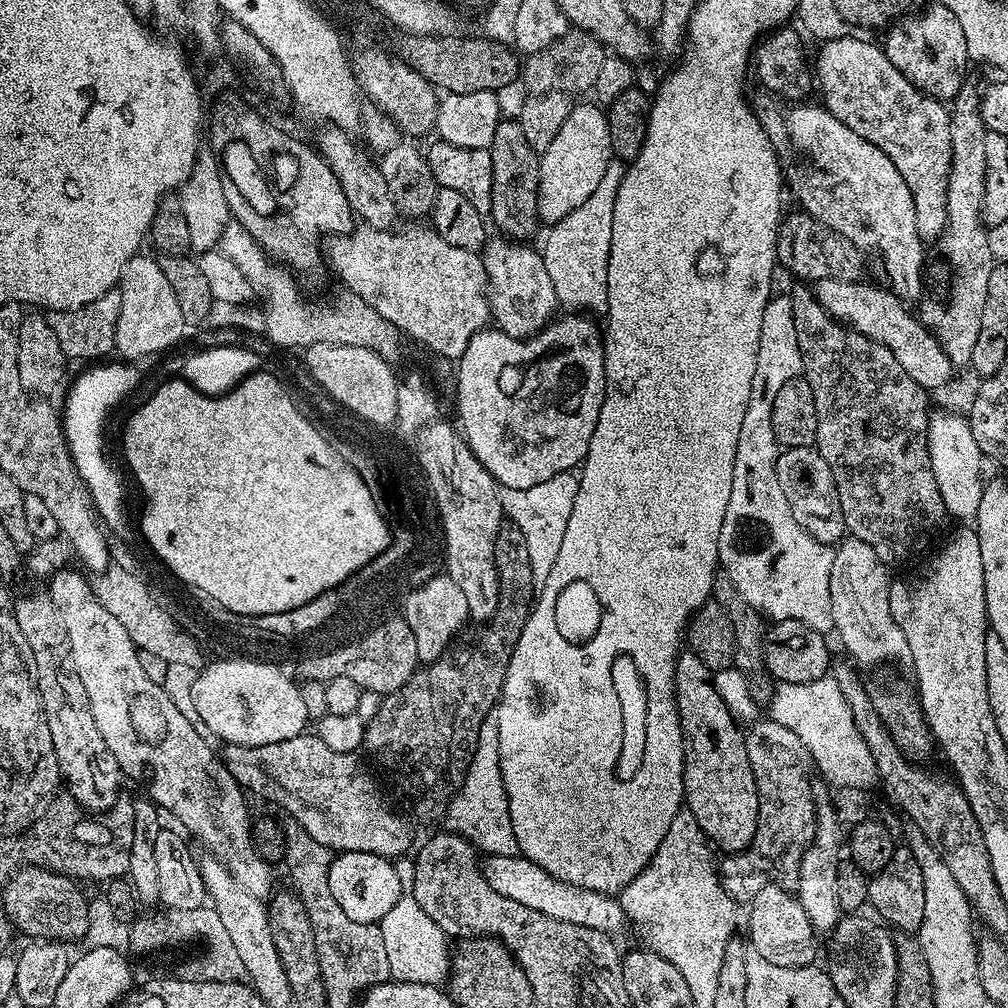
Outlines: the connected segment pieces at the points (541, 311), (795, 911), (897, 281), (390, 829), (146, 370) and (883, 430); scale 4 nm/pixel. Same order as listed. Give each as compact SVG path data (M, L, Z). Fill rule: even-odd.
M511 238L499 239L489 239L482 249L484 272L488 275L486 291L492 305L491 319L495 327L508 336L531 338L548 327L557 315L554 285L550 283L550 274L546 270L544 257L537 249L535 252L534 249L528 248L532 246L527 243L517 242Z
M783 883L767 884L750 902L748 912L748 936L753 953L765 956L775 964L787 964L790 968L802 968L813 963L816 956L818 933L799 899L791 891L783 888ZM752 939L752 944L751 940Z
M761 95L754 100L754 111L780 159L783 183L800 203L797 205L818 223L844 235L852 243L852 247L861 253L877 252L884 272L888 275L887 283L897 296L909 298L908 296L918 295L920 267L924 264L926 244L918 234L910 186L906 186L906 178L898 174L898 166L894 166L894 162L890 162L890 158L886 158L886 154L882 154L882 150L874 146L874 142L866 142L862 134L854 134L850 126L838 122L838 118L834 118L834 114L830 114L819 103L785 103L773 95Z
M303 732L286 742L270 742L266 746L224 744L222 759L226 770L234 774L245 793L261 796L280 808L285 808L295 823L306 830L320 845L334 852L378 854L394 860L403 857L412 836L407 822L395 816L386 804L375 780L366 772L355 753L330 750L326 742L312 732Z
M157 354L145 356L143 360L135 362L119 363L92 366L75 377L66 392L68 405L65 406L62 417L64 434L68 437L68 448L72 451L72 460L76 463L80 479L88 489L107 531L117 537L126 532L126 522L120 512L118 480L104 464L102 452L114 448L120 440L118 430L136 420L138 414L144 412L146 402L153 402L154 381L165 379L162 366L166 360L163 355ZM104 366L105 368L100 368Z
M798 282L793 290L790 290L791 305L794 309L794 334L798 334L798 350L802 354L802 362L804 363L804 371L802 373L803 379L810 382L810 386L814 390L814 406L818 410L818 434L816 435L815 449L822 454L822 458L826 458L826 466L830 466L832 471L832 477L836 483L836 489L838 490L838 502L842 506L842 518L844 519L844 527L851 535L858 537L862 542L866 542L874 550L874 554L878 554L878 558L884 564L889 566L895 566L895 564L904 564L911 556L916 556L919 552L924 552L932 543L936 540L936 535L944 528L944 520L948 516L946 506L942 502L942 494L938 494L938 482L934 482L934 470L930 466L930 450L928 449L928 417L930 415L930 407L928 408L928 396L929 393L920 384L914 382L914 378L910 378L910 374L906 374L906 370L902 370L902 362L898 362L898 358L894 358L894 354L888 349L885 344L879 344L876 340L870 339L869 336L863 336L861 332L854 331L853 328L849 328L840 323L839 320L835 320L833 316L829 315L827 311L816 300L815 291L808 287L805 283Z

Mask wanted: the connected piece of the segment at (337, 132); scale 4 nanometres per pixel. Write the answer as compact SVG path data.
M335 126L322 128L320 137L314 140L315 147L332 167L334 178L338 178L338 183L342 185L342 194L346 194L346 202L352 208L353 217L360 219L361 216L365 225L378 230L391 229L395 225L392 223L398 219L398 213L396 204L392 201L390 186L386 186L386 178L382 178L379 163L375 159L371 160L372 156L363 147L360 149L344 129Z

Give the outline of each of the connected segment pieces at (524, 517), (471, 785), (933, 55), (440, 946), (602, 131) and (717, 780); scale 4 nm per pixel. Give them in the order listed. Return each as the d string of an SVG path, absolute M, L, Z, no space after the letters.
M563 472L546 482L538 482L538 486L530 486L524 492L508 490L503 493L503 503L513 503L511 523L515 524L518 530L522 530L522 538L526 538L530 570L534 574L534 586L538 590L544 587L554 562L558 562L558 550L562 547L566 525L570 523L570 510L574 506L574 494L578 494L579 485L579 479L575 475Z
M484 724L484 736L480 736L480 752L476 752L476 764L472 764L472 776L468 776L468 788L460 792L460 800L452 804L452 824L456 824L456 832L474 846L484 844L488 856L515 856L520 851L518 842L514 838L514 826L510 822L510 806L506 798L506 790L502 782L502 766L498 754L498 724Z
M942 2L922 8L915 14L905 15L901 24L896 24L889 30L888 37L882 40L884 53L886 58L890 58L890 62L894 62L897 70L925 96L932 96L941 102L955 101L960 87L969 79L970 57L966 34L962 34L962 26L958 23L958 18L954 18L954 10L950 10Z
M402 894L398 902L380 920L382 930L382 946L386 946L386 959L390 962L390 977L402 982L418 982L419 984L445 983L450 971L449 937L410 894Z
M573 103L554 142L550 142L550 146L539 153L540 181L536 213L545 225L556 224L566 218L570 210L578 210L578 206L582 206L582 202L586 202L586 198L594 194L598 182L602 182L602 174L606 174L606 166L614 159L608 113L599 103L596 104Z
M691 650L681 651L676 658L674 690L676 691L676 709L678 710L678 718L680 719L682 734L684 735L684 804L687 811L694 814L698 826L704 831L704 835L708 837L709 841L717 849L719 849L718 847L721 848L721 853L735 854L744 848L748 848L756 833L756 827L758 826L758 786L754 782L754 770L750 770L750 758L746 755L745 733L742 731L736 717L730 714L730 710L726 710L726 702L722 702L722 698L718 695L718 690L714 690L713 675L713 672L706 666L706 662L702 662L702 658L698 658L698 654L694 654Z

